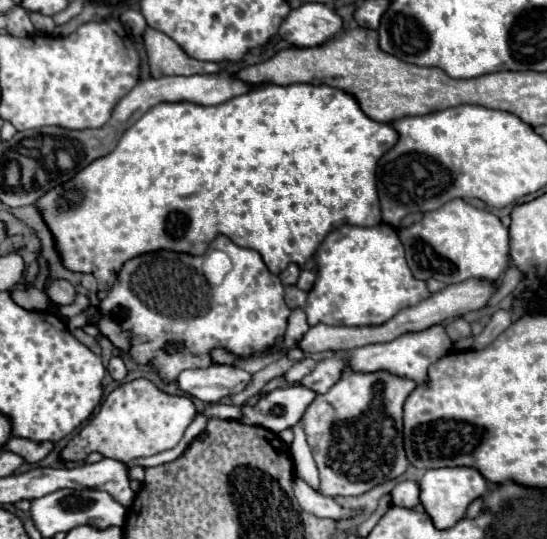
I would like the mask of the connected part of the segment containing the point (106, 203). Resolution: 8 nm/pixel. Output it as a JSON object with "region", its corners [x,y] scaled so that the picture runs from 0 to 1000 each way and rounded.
{"region":[[[532,156],[532,160],[481,160],[470,167],[455,167],[452,174],[430,178],[408,193],[397,197],[356,197],[346,189],[324,189],[324,193],[287,193],[280,197],[265,215],[258,215],[218,260],[214,275],[170,297],[159,312],[141,319],[133,334],[90,353],[75,371],[64,375],[64,386],[71,390],[79,412],[97,434],[101,460],[112,475],[112,486],[130,505],[148,508],[170,508],[181,523],[181,538],[196,542],[214,523],[214,505],[221,501],[221,490],[229,482],[239,482],[243,475],[258,475],[265,468],[287,468],[287,464],[313,464],[313,468],[338,468],[349,475],[367,475],[378,468],[382,453],[397,438],[422,442],[433,456],[470,464],[484,486],[484,494],[510,508],[517,505],[532,486],[554,494],[583,460],[590,442],[601,434],[601,427],[612,427],[627,416],[645,419],[686,419],[697,412],[697,390],[693,390],[693,367],[689,367],[689,345],[686,345],[686,312],[689,297],[726,263],[726,245],[715,230],[697,230],[678,219],[671,219],[653,186],[627,171],[612,167],[605,160],[572,160],[572,156]]]}

